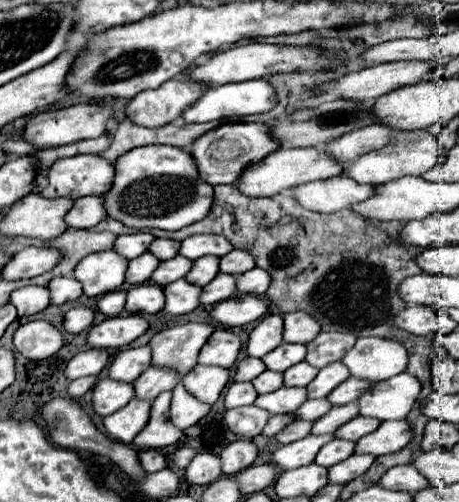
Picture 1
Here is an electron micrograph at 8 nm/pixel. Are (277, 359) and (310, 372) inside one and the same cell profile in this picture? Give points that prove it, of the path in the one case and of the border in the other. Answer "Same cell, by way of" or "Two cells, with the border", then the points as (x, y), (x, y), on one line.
Two cells, with the border (283, 373), (285, 371), (288, 371), (293, 365), (301, 363), (301, 361), (305, 360)

